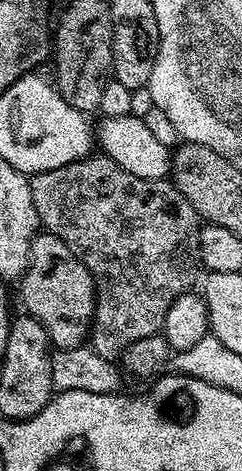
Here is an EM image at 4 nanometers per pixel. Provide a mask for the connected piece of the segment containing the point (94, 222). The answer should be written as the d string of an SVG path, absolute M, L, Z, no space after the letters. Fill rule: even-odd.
M91 153L60 169L40 171L29 176L32 201L36 205L39 224L52 232L92 273L94 282L94 322L90 325L89 346L100 357L111 361L134 341L161 332L164 317L172 309L172 301L191 286L194 274L200 271L198 250L203 220L196 209L180 193L169 178L145 179L132 177L128 169L120 169L114 159Z

